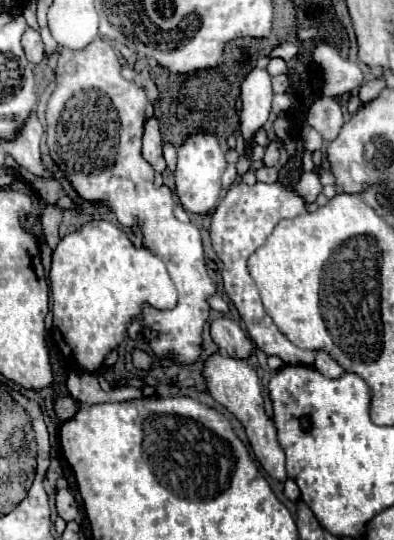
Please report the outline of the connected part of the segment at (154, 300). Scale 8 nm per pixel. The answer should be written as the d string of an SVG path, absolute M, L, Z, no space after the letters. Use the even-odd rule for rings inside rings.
M91 220L57 244L49 280L53 334L61 336L75 362L87 372L99 368L109 352L123 344L129 324L143 320L145 304L171 310L178 300L161 258L147 246L135 248L127 234L107 220Z

